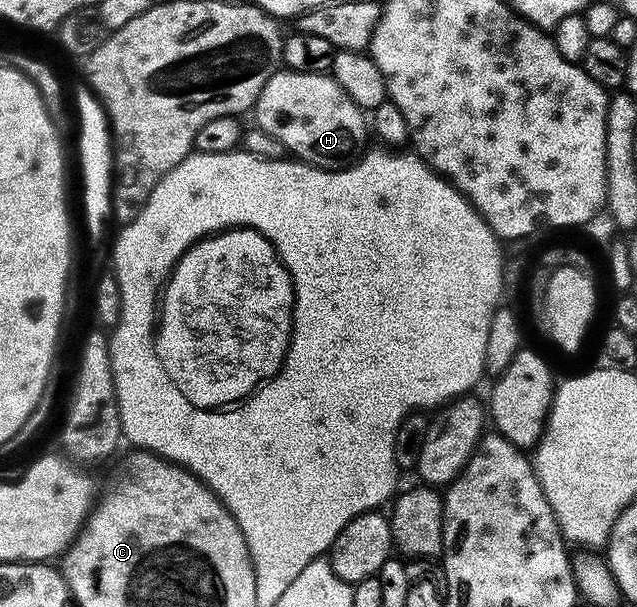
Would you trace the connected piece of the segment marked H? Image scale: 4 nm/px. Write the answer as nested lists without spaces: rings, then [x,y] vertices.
[[[280,68],[261,88],[261,96],[257,96],[253,107],[255,122],[271,138],[276,138],[287,150],[292,150],[294,157],[300,162],[307,162],[317,166],[320,170],[342,170],[343,167],[352,165],[360,157],[364,149],[363,141],[369,138],[369,122],[364,111],[360,110],[345,92],[341,92],[341,84],[326,74],[306,74],[296,70]]]

